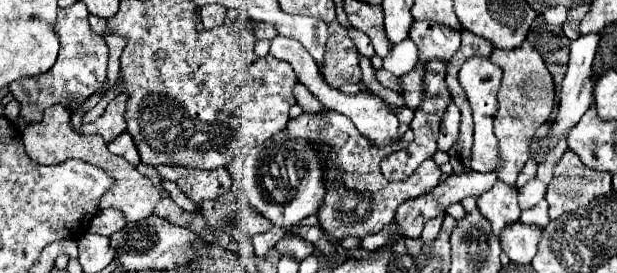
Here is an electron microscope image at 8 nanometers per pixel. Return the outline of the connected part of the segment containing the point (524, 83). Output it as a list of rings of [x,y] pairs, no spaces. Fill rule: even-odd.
[[[527,41],[511,51],[495,49],[489,59],[503,69],[503,81],[499,87],[499,113],[495,117],[495,135],[499,139],[503,167],[497,171],[497,177],[513,185],[519,171],[529,159],[529,145],[535,131],[545,121],[549,121],[549,115],[555,105],[555,85],[539,51],[535,51],[535,47],[531,47]]]

